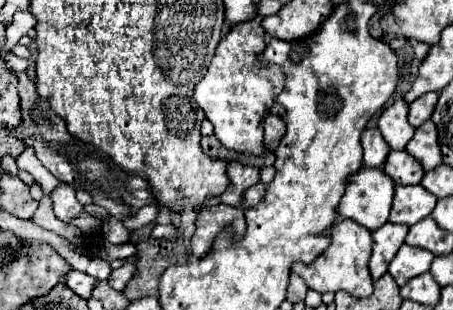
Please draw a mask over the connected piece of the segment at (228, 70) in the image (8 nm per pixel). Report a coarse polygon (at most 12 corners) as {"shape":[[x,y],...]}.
{"shape":[[263,18],[219,42],[195,100],[217,140],[263,156],[263,120],[285,88],[259,62]]}

